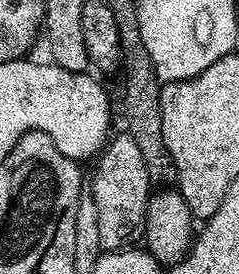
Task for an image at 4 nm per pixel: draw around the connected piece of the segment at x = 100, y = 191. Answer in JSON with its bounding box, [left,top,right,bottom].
[92,131,152,251]

